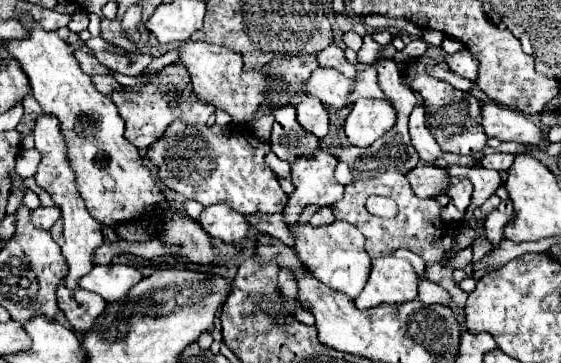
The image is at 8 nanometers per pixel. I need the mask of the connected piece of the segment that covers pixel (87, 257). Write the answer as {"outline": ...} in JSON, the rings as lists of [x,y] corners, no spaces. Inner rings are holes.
{"outline":[[[42,114],[36,120],[36,126],[32,130],[32,136],[36,140],[36,150],[42,154],[42,160],[38,164],[38,172],[36,172],[36,182],[40,188],[44,188],[52,200],[60,206],[62,210],[62,218],[64,218],[64,246],[62,246],[62,254],[68,262],[68,276],[64,280],[66,288],[76,290],[78,288],[78,280],[88,274],[92,270],[92,252],[102,246],[102,226],[90,216],[90,212],[86,210],[86,204],[82,200],[82,196],[78,194],[78,188],[74,184],[74,170],[70,168],[68,160],[66,160],[66,140],[60,132],[60,124],[54,116],[46,116]]]}

